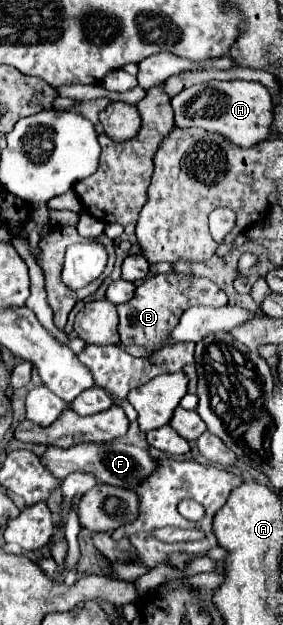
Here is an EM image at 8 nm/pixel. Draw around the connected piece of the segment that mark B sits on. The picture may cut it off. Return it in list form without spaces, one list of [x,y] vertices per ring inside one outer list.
[[[158,274],[152,278],[146,278],[138,284],[136,294],[130,302],[118,304],[116,310],[120,314],[120,340],[126,346],[138,344],[138,346],[160,346],[162,338],[166,338],[176,324],[180,322],[180,316],[190,306],[224,306],[228,304],[226,294],[208,278],[198,278],[192,274]]]

